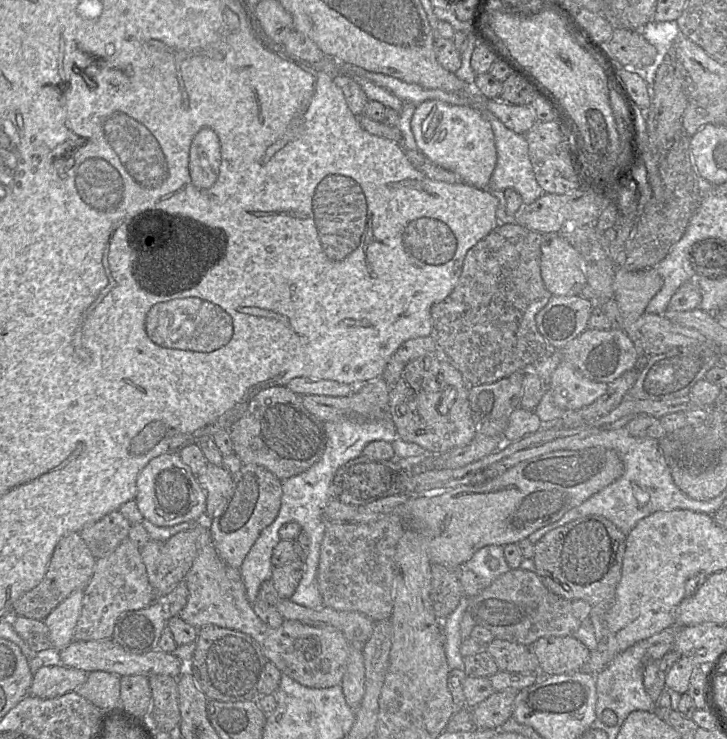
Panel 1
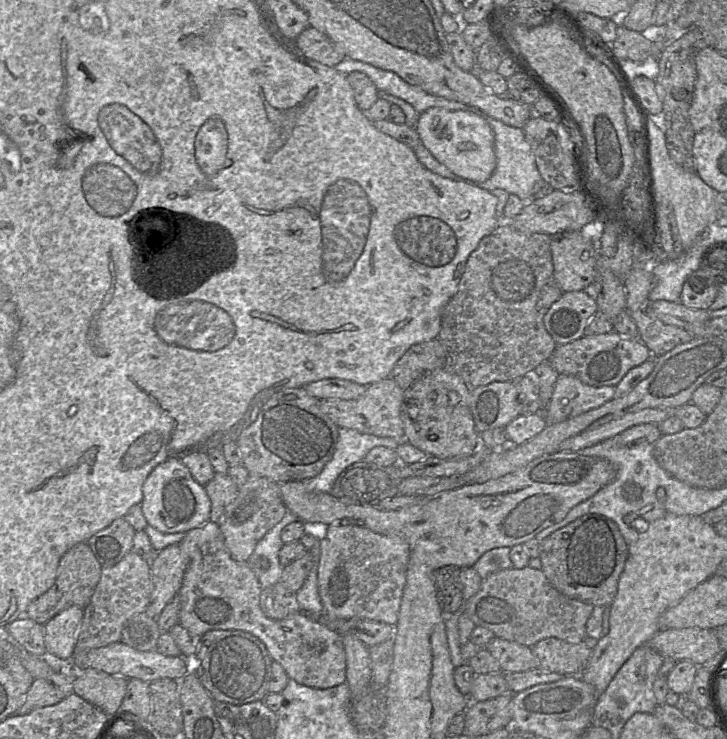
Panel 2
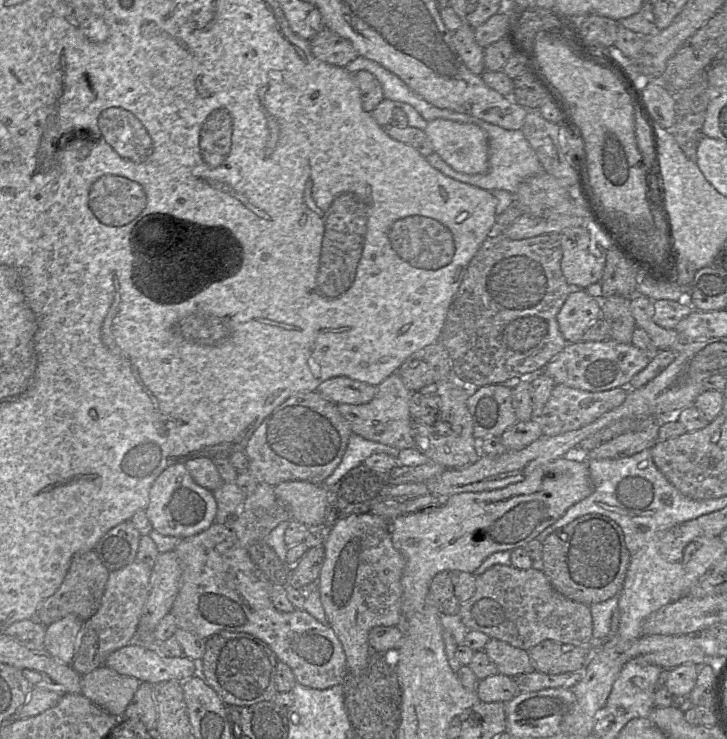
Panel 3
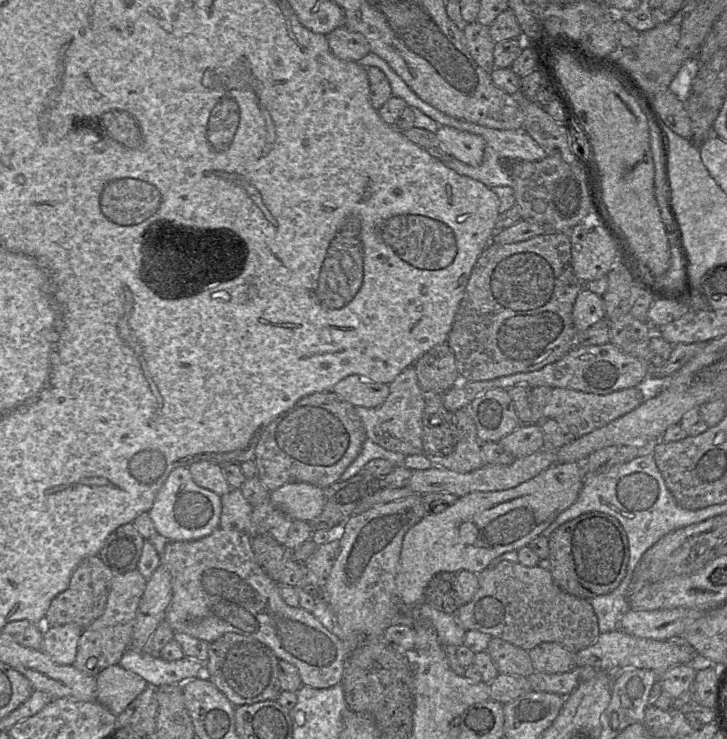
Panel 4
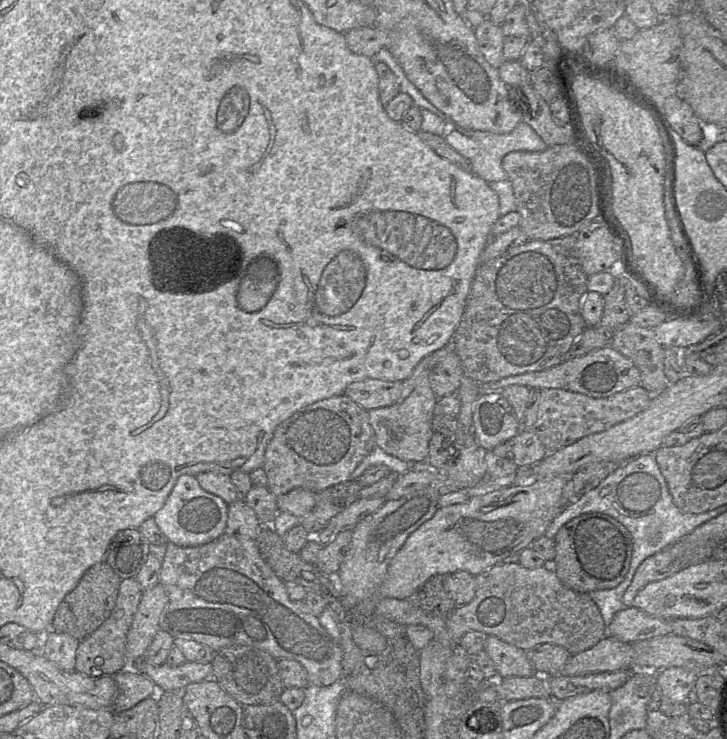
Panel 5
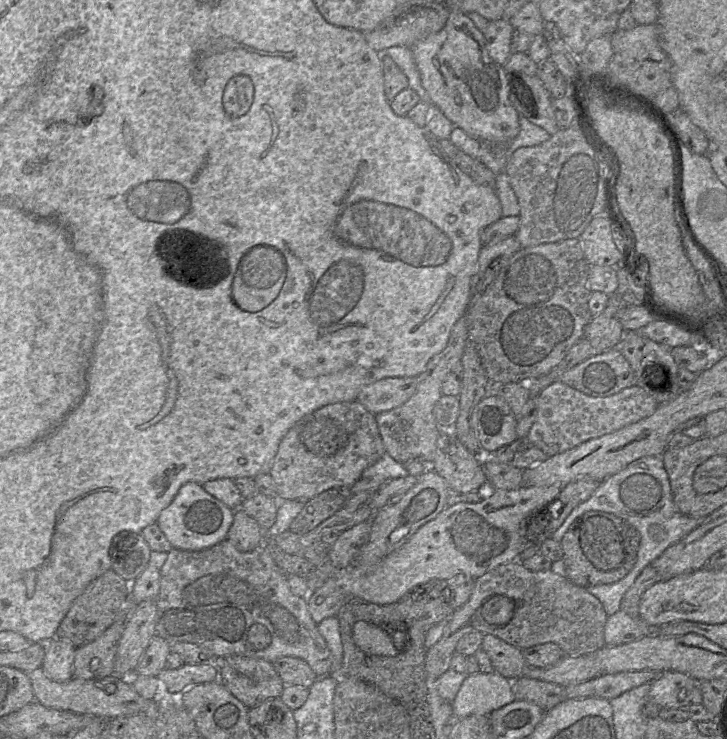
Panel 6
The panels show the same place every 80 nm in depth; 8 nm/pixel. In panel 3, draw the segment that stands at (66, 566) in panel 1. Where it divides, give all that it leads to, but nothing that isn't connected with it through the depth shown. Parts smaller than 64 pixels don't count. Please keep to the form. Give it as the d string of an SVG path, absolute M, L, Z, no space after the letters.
M93 550L74 555L60 587L53 595L38 605L34 618L44 626L48 626L69 614L74 614L86 621L100 607L109 573L110 571L101 563Z

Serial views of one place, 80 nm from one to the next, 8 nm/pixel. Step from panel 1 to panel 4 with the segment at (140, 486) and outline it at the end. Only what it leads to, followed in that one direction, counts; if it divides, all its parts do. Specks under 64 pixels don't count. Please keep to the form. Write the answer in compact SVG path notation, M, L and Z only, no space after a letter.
M177 467L167 477L147 513L157 532L169 541L191 541L208 536L219 527L221 510L218 494L198 486L187 467Z

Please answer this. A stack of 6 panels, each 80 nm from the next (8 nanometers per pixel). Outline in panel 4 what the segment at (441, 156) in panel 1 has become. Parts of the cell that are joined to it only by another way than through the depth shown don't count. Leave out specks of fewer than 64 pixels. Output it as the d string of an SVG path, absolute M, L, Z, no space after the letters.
M441 126L435 134L448 155L473 167L482 163L486 142L481 136L449 126Z

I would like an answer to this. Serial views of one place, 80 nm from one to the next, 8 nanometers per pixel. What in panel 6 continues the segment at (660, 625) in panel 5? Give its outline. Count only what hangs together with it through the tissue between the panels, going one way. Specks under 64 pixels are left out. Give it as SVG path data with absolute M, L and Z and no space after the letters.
M623 610L607 617L604 629L605 646L618 646L655 633L655 630L642 621L633 618Z

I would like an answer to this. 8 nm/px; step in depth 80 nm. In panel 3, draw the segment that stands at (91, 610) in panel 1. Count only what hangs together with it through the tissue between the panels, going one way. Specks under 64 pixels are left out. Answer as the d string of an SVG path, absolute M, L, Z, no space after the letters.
M135 560L124 568L111 571L97 612L83 622L78 634L72 668L81 676L103 666L111 653L130 644L150 590L152 568Z

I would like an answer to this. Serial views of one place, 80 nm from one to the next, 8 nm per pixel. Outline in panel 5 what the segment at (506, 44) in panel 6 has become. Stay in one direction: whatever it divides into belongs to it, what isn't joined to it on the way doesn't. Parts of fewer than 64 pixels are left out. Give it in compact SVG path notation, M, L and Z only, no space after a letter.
M485 19L474 29L475 37L479 49L486 61L494 68L505 62L503 57L503 44L505 36L500 25L494 24L489 19Z

